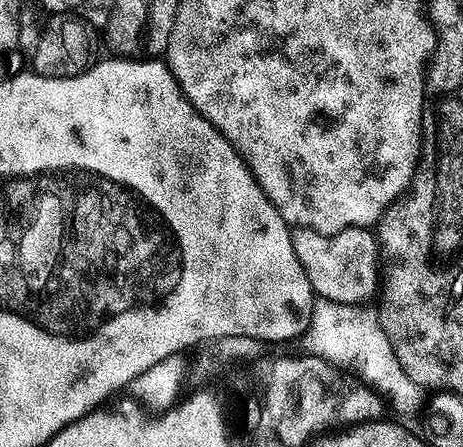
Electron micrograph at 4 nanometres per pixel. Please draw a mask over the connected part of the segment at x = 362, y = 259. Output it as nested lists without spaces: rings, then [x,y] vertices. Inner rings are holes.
[[[294,227],[291,231],[293,252],[297,252],[297,260],[301,268],[305,268],[305,276],[309,280],[312,291],[320,299],[343,304],[363,304],[367,297],[374,295],[381,280],[379,270],[379,246],[377,238],[368,227],[346,227],[336,234],[313,232],[313,228]]]

